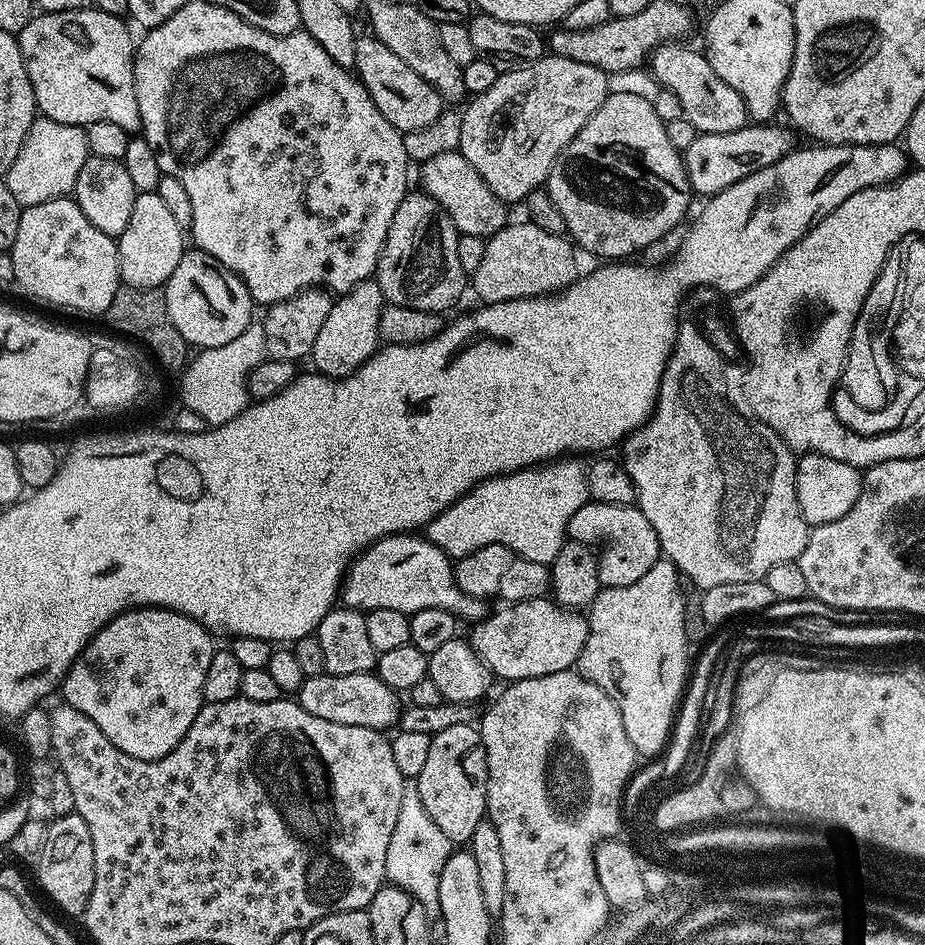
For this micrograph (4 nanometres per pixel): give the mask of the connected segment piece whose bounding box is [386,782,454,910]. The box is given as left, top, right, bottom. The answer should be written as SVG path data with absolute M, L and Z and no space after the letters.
M405 783L402 790L402 807L398 809L398 822L390 834L390 847L386 850L386 880L393 888L401 888L412 895L423 908L438 909L438 878L446 858L454 851L452 841L434 826L434 818L426 814L422 798L415 783Z

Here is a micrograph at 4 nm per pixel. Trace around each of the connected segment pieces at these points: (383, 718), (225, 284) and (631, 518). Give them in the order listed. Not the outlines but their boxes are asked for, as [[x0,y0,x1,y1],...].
[[298,672,402,730],[162,250,254,350],[568,504,661,588]]

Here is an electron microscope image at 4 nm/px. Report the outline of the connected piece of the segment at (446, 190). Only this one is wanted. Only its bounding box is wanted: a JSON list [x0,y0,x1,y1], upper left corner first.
[418,150,509,238]

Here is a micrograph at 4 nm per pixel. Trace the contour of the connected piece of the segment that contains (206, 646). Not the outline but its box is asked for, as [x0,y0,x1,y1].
[62,608,214,760]

